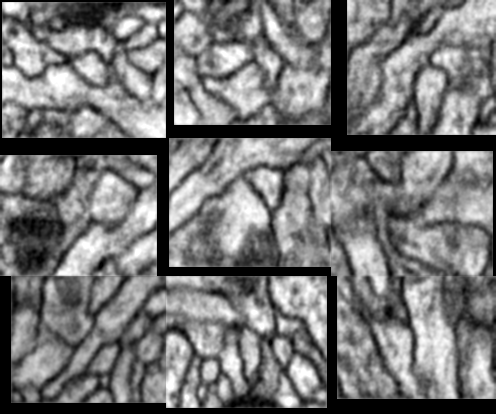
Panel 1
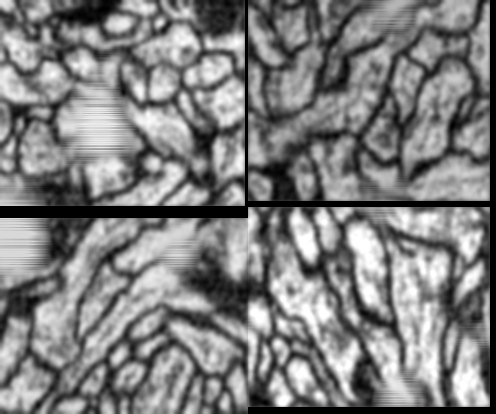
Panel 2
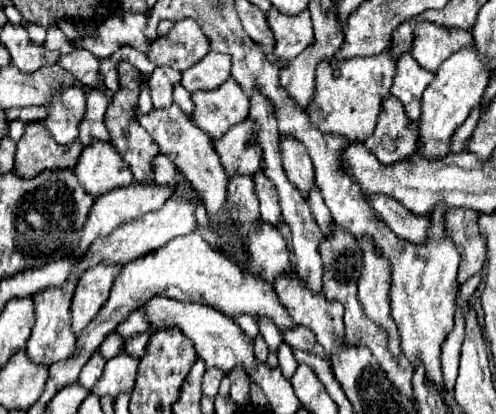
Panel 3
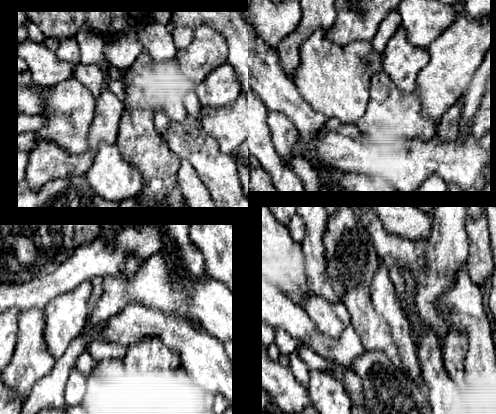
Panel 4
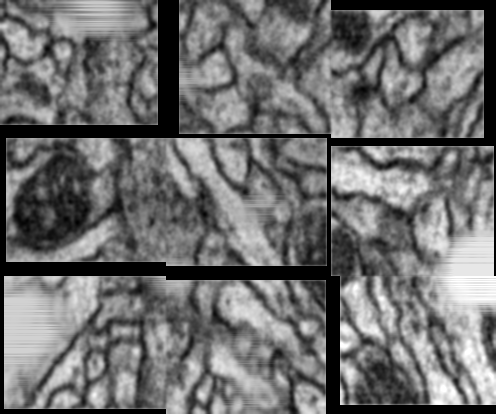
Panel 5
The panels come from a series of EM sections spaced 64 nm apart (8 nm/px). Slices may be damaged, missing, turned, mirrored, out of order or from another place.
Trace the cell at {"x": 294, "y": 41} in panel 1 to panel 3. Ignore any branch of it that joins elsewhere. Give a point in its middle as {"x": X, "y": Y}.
{"x": 253, "y": 21}

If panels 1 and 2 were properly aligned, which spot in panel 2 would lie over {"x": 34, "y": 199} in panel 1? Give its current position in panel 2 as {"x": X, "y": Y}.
{"x": 38, "y": 181}

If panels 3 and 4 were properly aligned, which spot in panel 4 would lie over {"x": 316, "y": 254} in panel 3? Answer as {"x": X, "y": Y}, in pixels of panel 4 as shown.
{"x": 329, "y": 253}

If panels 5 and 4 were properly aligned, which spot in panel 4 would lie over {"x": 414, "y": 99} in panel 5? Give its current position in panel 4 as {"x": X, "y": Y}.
{"x": 421, "y": 73}

